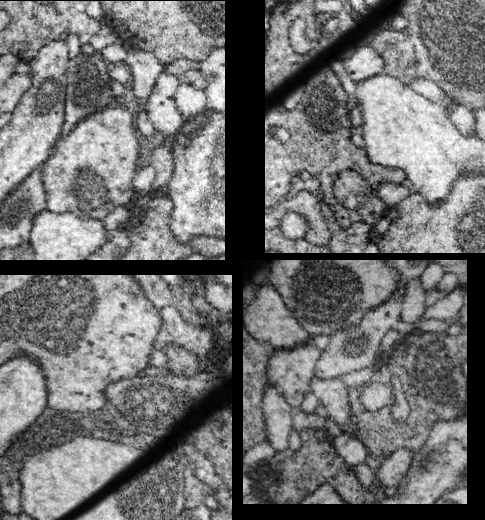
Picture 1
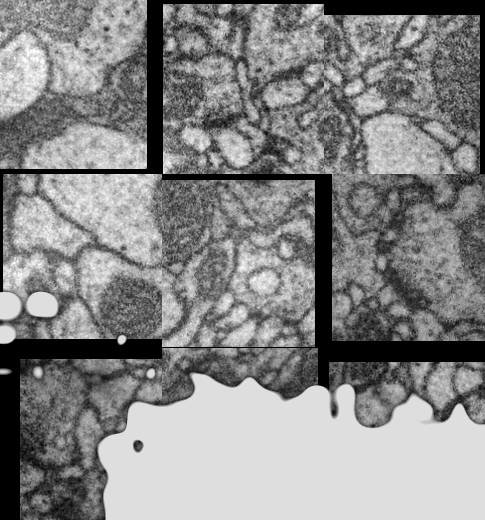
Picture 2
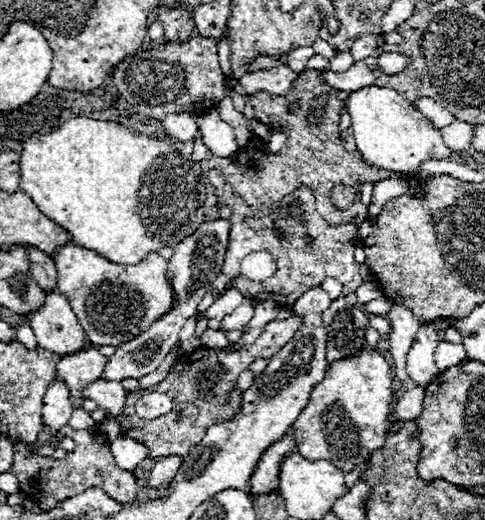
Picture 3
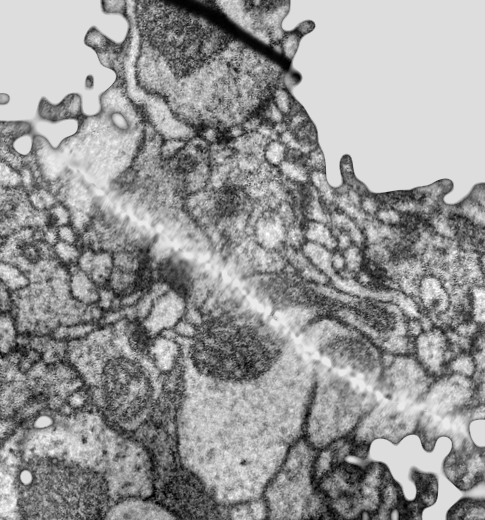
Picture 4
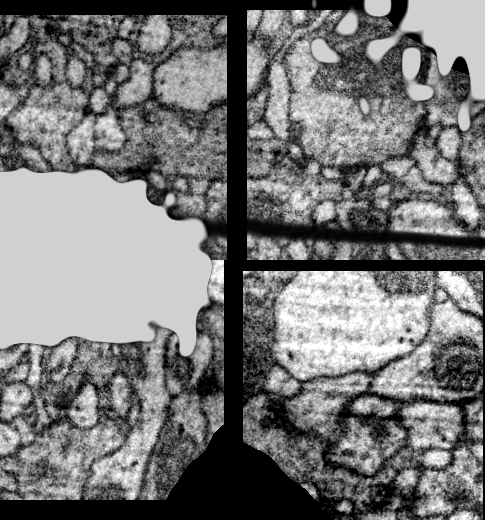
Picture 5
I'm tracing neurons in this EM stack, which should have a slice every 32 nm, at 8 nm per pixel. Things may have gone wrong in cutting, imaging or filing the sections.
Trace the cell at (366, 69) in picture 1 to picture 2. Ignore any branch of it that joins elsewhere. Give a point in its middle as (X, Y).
(372, 100)

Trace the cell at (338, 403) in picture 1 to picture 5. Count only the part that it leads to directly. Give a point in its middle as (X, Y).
(15, 398)

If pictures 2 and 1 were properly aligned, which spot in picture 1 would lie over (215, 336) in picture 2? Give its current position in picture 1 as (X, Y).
(422, 305)

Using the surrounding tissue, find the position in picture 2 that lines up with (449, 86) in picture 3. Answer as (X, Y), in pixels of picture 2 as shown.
(458, 110)

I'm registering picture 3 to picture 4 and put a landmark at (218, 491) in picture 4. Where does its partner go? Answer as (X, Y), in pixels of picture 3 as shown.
(35, 146)

